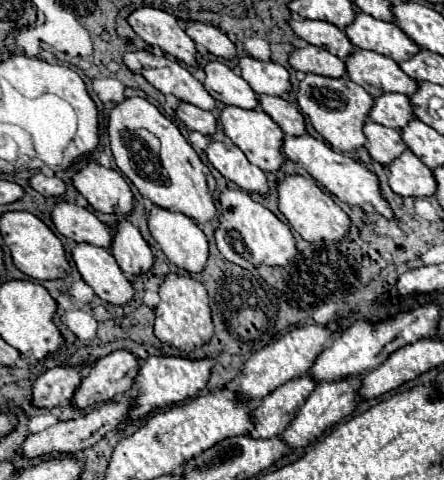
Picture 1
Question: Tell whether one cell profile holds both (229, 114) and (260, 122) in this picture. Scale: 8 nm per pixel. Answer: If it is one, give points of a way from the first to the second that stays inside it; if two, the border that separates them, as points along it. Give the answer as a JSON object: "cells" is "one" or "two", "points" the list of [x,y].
{"cells":"one","points":[[252,116]]}

